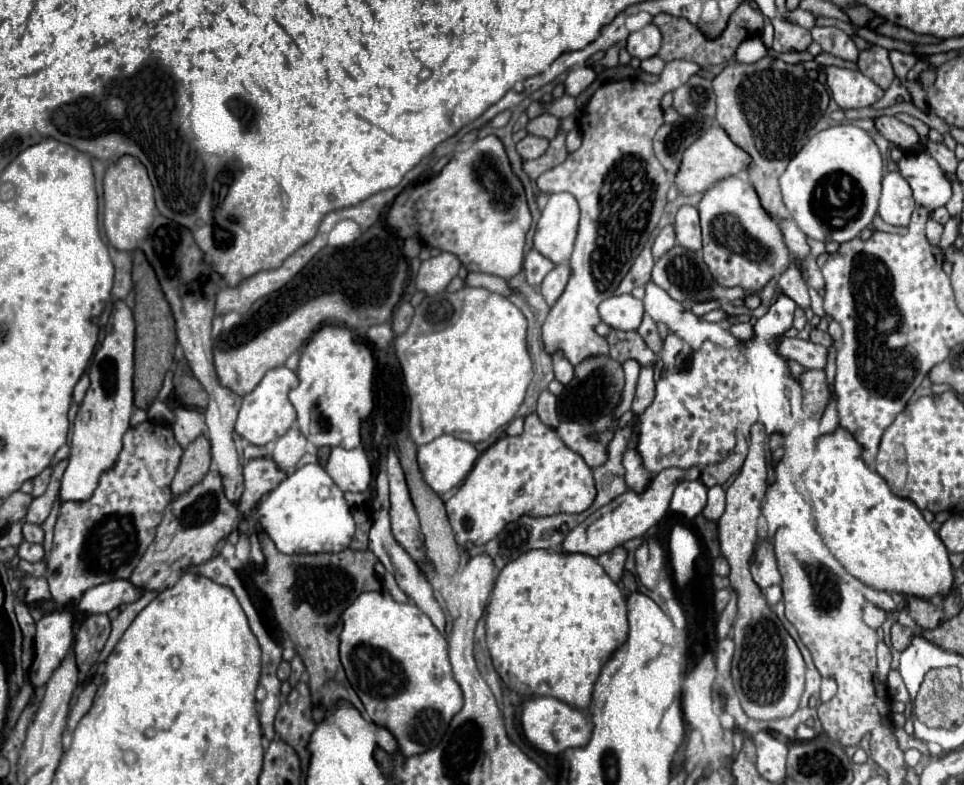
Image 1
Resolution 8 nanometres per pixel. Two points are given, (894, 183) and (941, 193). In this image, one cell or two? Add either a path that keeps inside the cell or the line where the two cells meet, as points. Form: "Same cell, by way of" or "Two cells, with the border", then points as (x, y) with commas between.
Two cells, with the border (898, 171), (907, 180), (907, 183), (909, 183), (909, 185), (911, 186), (912, 194), (914, 200), (916, 201), (916, 206)

